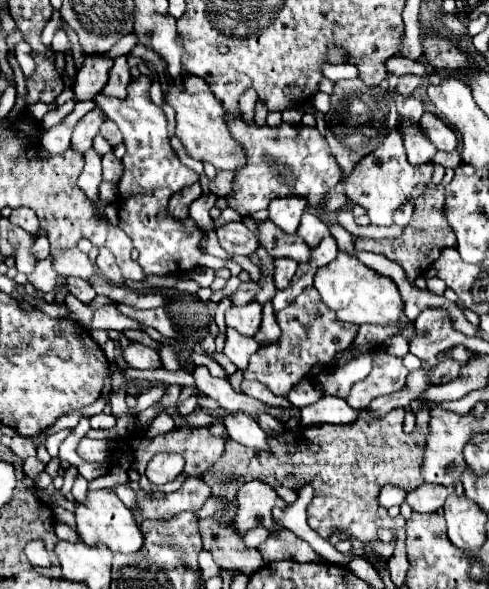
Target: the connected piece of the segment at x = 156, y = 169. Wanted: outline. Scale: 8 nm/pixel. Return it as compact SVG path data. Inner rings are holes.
M138 77L130 81L128 95L124 99L96 95L94 101L102 107L108 119L112 119L122 135L126 145L126 155L122 157L124 163L124 175L118 183L120 189L120 207L118 207L118 227L132 239L134 247L138 249L138 265L146 275L170 275L180 269L180 263L192 261L194 267L212 267L222 269L228 267L232 275L240 273L240 267L230 261L222 261L218 257L200 253L198 243L202 237L202 231L194 225L192 219L188 219L188 235L182 229L180 223L176 223L172 217L166 215L164 205L168 203L168 197L176 193L178 189L184 189L188 185L194 185L200 181L200 175L192 169L188 169L174 153L168 141L168 119L164 111L150 101L148 89L150 89L148 77Z

